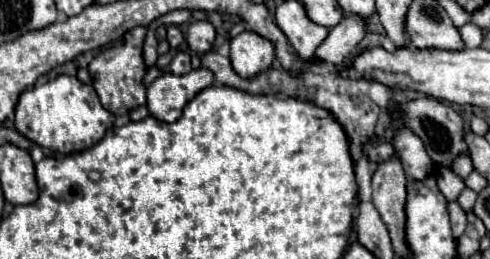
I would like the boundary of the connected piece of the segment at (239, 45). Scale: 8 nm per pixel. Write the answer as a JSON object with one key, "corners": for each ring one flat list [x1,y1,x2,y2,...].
{"corners":[[241,32,231,40,231,64,243,78,251,78,271,66,275,60,275,44,255,32]]}

